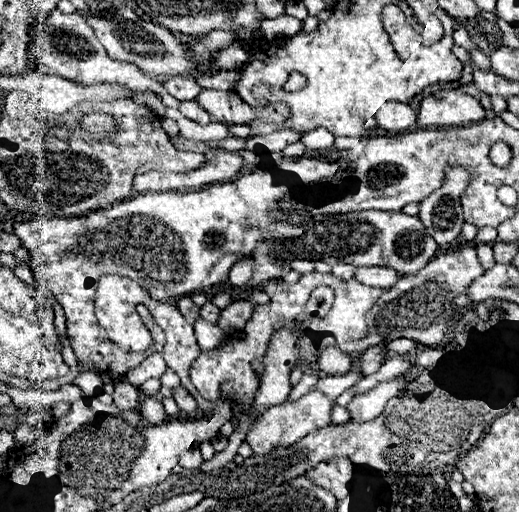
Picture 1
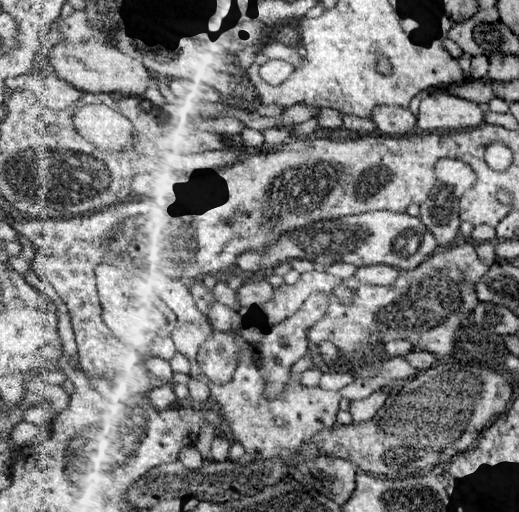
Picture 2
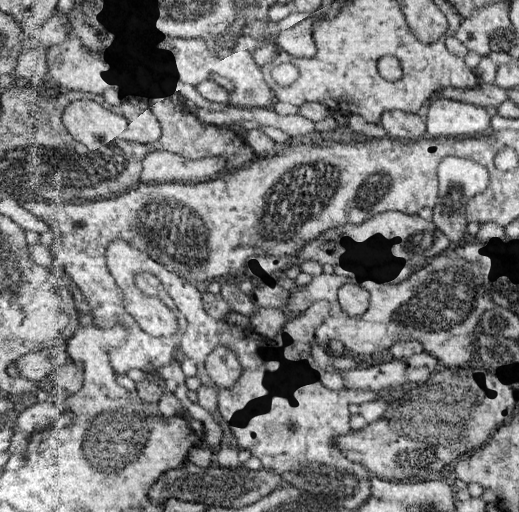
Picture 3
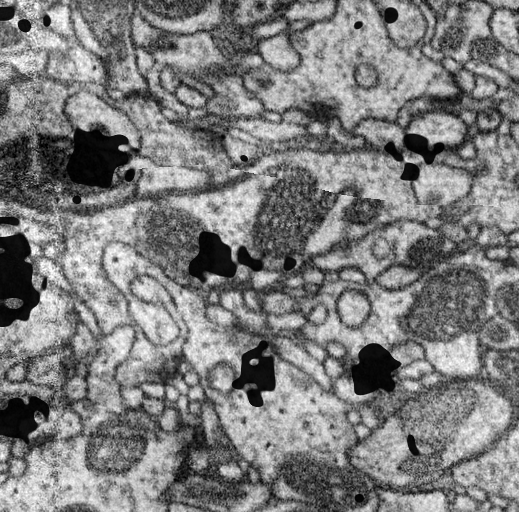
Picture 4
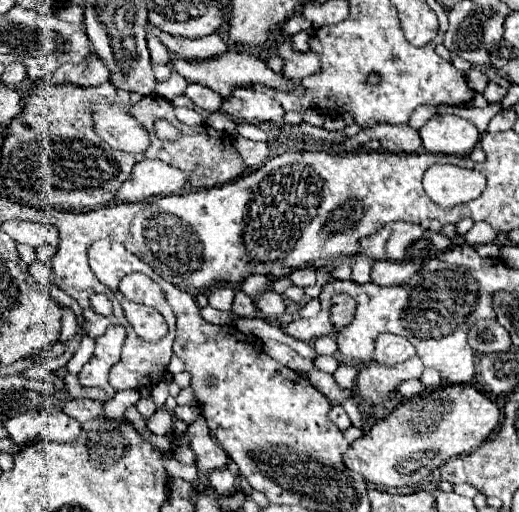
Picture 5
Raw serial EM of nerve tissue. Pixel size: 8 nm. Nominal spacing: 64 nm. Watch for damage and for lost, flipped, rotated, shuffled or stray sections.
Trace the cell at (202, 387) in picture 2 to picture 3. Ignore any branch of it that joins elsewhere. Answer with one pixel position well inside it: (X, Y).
(207, 398)

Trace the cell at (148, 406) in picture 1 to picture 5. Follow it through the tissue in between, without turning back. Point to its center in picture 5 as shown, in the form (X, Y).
(161, 423)

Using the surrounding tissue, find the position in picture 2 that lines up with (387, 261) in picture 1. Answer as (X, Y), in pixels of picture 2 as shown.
(384, 262)

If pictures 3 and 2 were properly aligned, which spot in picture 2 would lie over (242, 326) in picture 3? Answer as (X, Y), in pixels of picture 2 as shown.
(234, 324)

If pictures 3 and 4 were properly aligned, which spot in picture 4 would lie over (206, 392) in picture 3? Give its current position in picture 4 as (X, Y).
(206, 399)

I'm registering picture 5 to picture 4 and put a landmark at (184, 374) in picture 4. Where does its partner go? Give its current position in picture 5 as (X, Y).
(173, 374)

